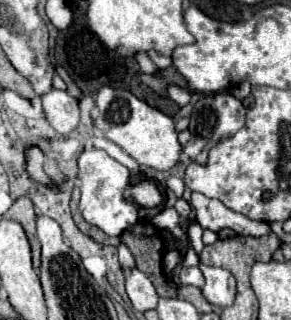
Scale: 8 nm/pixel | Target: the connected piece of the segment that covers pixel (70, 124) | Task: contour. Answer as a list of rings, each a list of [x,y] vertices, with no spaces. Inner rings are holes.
[[[52,89],[50,93],[46,93],[42,97],[42,105],[44,105],[44,115],[46,115],[48,123],[58,133],[66,135],[78,127],[78,121],[80,121],[78,101],[72,99],[66,91]]]

